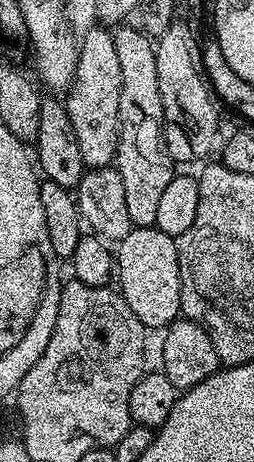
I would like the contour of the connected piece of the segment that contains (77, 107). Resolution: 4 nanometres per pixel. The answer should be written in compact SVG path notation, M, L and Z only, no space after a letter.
M97 28L101 29L89 29L85 34L80 34L73 84L63 97L79 151L83 155L83 163L89 169L104 169L114 164L119 132L121 76L115 39L108 28Z

